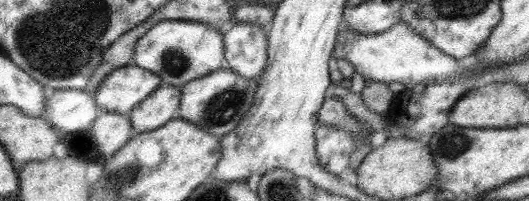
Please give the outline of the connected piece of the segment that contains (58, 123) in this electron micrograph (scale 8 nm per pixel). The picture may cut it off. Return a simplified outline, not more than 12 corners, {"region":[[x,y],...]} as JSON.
{"region":[[55,90],[42,116],[60,133],[90,128],[101,113],[94,97]]}

